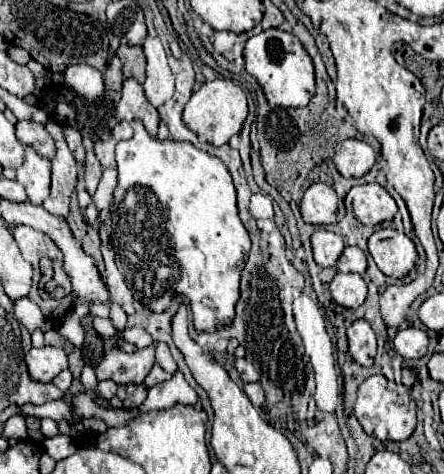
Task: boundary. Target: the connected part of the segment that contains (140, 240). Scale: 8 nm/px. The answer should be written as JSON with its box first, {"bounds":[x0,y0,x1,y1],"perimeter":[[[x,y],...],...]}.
{"bounds":[109,120,251,332],"perimeter":[[[133,120],[131,126],[135,130],[133,138],[121,140],[115,146],[119,184],[109,222],[115,264],[125,276],[133,298],[151,312],[165,312],[171,298],[183,296],[189,300],[197,332],[215,332],[229,326],[239,300],[241,270],[251,248],[249,234],[237,214],[237,194],[231,174],[217,156],[195,148],[191,142],[155,140],[147,134],[141,120]]]}

